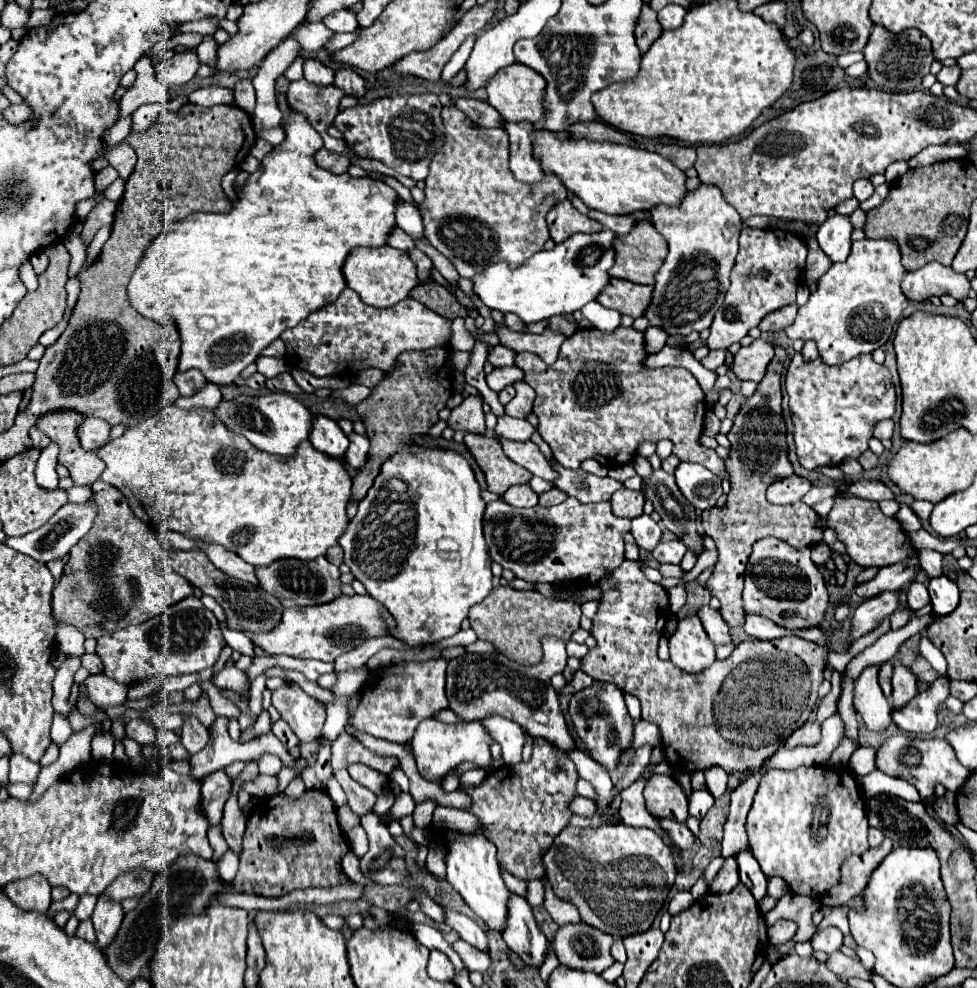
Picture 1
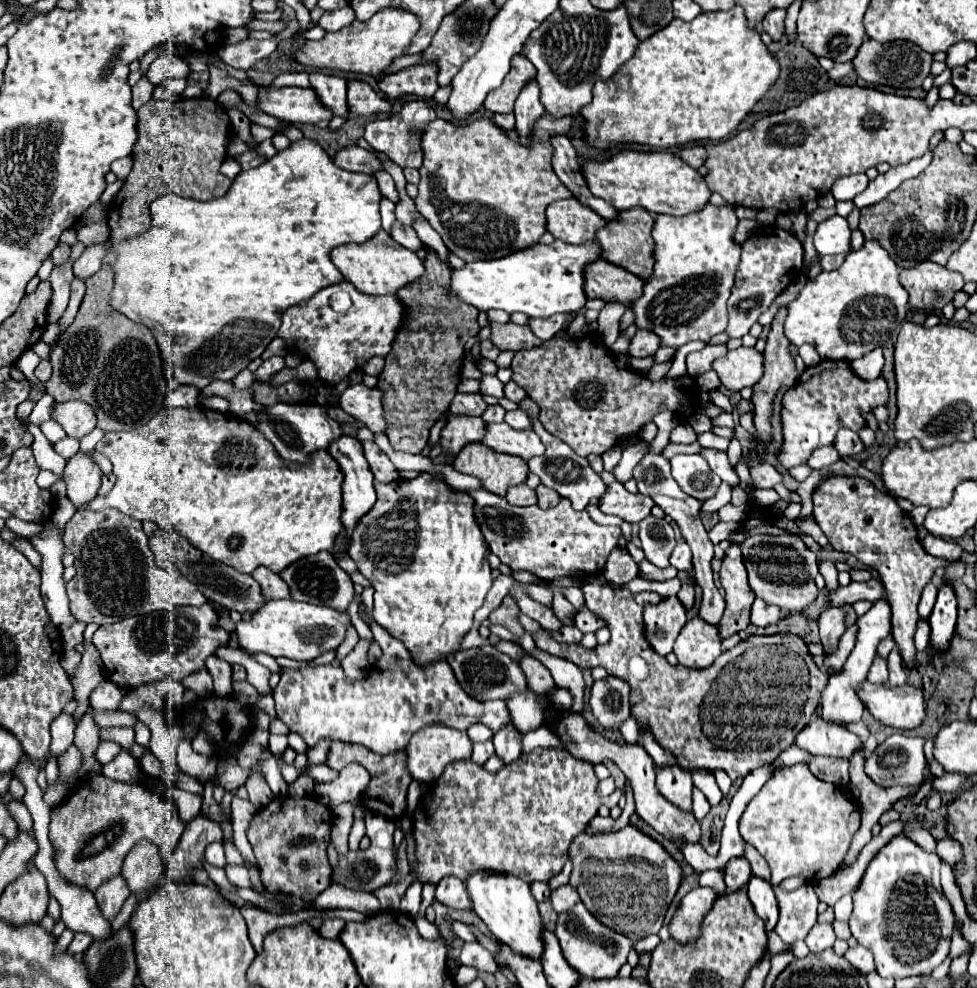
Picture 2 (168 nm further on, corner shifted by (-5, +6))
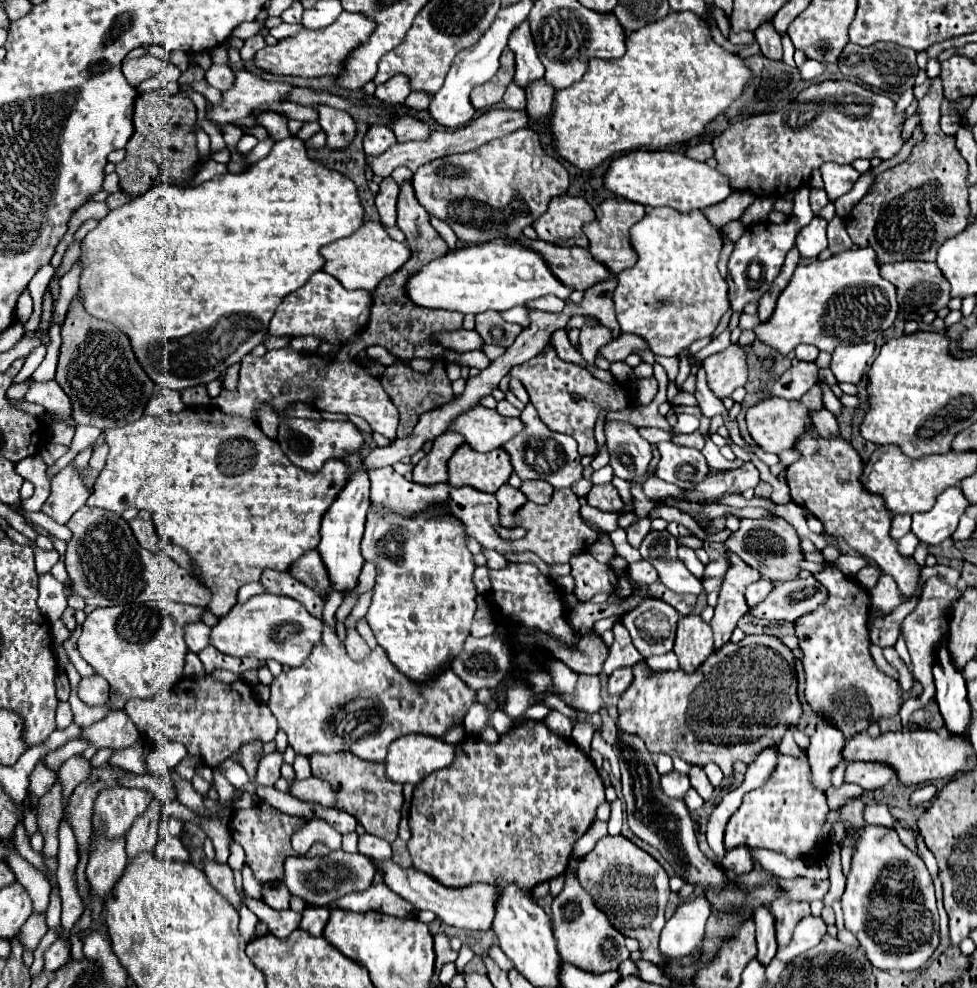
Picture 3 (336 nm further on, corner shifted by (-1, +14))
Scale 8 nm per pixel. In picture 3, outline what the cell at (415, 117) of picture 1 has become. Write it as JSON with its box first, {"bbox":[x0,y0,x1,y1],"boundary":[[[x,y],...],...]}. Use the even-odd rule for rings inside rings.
{"bbox":[364,126,396,156],"boundary":[[[370,126],[368,132],[366,132],[366,138],[364,138],[364,152],[370,154],[370,156],[376,156],[376,154],[382,154],[384,150],[388,150],[390,146],[396,144],[396,138],[394,138],[394,132],[388,128],[388,126]]]}

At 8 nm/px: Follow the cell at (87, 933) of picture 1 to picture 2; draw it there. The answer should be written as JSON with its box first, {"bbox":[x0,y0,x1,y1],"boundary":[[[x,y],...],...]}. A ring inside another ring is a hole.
{"bbox":[68,934,92,956],"boundary":[[[74,934],[68,950],[70,950],[72,956],[78,956],[78,954],[84,954],[90,944],[92,944],[92,942],[90,942],[90,938],[86,938],[86,934]]]}

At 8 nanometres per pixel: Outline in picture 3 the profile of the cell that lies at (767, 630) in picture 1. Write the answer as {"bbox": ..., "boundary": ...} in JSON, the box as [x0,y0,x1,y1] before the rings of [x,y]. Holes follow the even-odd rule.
{"bbox":[746,580,772,606],"boundary":[[[758,580],[758,582],[750,584],[748,590],[746,590],[748,606],[756,606],[756,602],[762,602],[762,598],[766,598],[766,594],[770,590],[772,590],[772,582],[770,580]]]}

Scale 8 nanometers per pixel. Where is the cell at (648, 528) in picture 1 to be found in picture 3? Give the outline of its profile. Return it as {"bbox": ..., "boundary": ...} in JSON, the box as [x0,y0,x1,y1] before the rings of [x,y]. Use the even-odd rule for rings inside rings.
{"bbox":[640,530,702,594],"boundary":[[[650,530],[640,544],[642,558],[650,560],[652,566],[658,570],[660,582],[674,592],[690,592],[700,594],[702,582],[688,572],[688,568],[680,562],[676,554],[678,542],[668,530]]]}

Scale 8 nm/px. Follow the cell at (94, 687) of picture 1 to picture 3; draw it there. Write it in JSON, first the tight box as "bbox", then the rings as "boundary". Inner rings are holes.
{"bbox":[78,676,110,706],"boundary":[[[90,676],[82,678],[78,686],[78,696],[88,706],[102,706],[108,702],[110,696],[110,684],[102,676]]]}

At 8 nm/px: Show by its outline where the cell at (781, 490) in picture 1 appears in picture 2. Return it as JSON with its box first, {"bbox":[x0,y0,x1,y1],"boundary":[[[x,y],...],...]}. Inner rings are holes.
{"bbox":[750,462,782,488],"boundary":[[[754,462],[750,466],[750,474],[752,474],[752,480],[754,480],[756,488],[774,488],[774,484],[782,482],[780,472],[766,462],[758,462],[758,464]]]}

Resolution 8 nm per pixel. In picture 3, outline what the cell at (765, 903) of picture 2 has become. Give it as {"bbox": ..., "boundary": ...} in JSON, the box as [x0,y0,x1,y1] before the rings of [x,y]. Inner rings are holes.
{"bbox":[754,906,776,966],"boundary":[[[758,906],[754,908],[754,922],[756,922],[756,942],[758,942],[758,960],[768,966],[768,962],[776,956],[776,936],[774,936],[774,916],[770,908]]]}

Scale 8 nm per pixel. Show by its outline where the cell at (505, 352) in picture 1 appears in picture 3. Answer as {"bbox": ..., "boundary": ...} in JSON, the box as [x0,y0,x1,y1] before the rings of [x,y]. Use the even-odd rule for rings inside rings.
{"bbox":[438,330,482,352],"boundary":[[[458,330],[450,334],[438,334],[438,342],[450,350],[466,352],[466,350],[480,350],[482,348],[482,338],[478,336],[476,330]]]}

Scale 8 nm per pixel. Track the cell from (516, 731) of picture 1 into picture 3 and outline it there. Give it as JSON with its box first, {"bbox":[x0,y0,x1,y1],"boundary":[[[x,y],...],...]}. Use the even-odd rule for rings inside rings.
{"bbox":[268,626,476,762],"boundary":[[[324,626],[322,640],[318,642],[318,646],[314,646],[314,650],[312,650],[312,654],[306,658],[306,662],[304,662],[302,666],[296,666],[296,668],[282,670],[280,676],[274,678],[268,708],[270,708],[272,714],[278,718],[278,726],[288,734],[288,744],[296,750],[296,754],[314,754],[314,752],[324,752],[324,754],[328,754],[328,752],[342,752],[342,750],[344,750],[344,752],[352,752],[352,754],[356,754],[356,756],[360,756],[360,758],[364,758],[364,760],[382,762],[382,760],[386,758],[386,754],[388,754],[388,746],[390,746],[392,740],[396,740],[396,738],[400,738],[400,736],[406,736],[406,734],[428,734],[428,736],[438,736],[438,738],[442,738],[442,736],[444,736],[448,730],[452,730],[454,726],[462,726],[462,724],[464,724],[464,718],[466,718],[466,714],[468,714],[468,710],[470,710],[472,704],[476,704],[476,692],[470,690],[450,668],[442,670],[442,672],[440,672],[436,678],[432,678],[432,680],[426,680],[426,682],[410,682],[402,672],[398,672],[396,666],[392,666],[388,654],[382,652],[380,646],[376,646],[376,648],[370,652],[370,656],[364,658],[362,662],[354,662],[354,660],[346,654],[346,650],[342,648],[342,642],[338,640],[336,632],[334,632],[332,628],[328,628],[328,626]]]}

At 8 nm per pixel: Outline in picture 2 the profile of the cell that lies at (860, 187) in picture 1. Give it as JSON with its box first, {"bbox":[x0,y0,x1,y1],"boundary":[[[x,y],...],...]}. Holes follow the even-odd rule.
{"bbox":[832,174,868,200],"boundary":[[[854,174],[854,176],[842,176],[832,184],[832,196],[840,200],[852,200],[856,194],[864,192],[868,186],[866,174]]]}

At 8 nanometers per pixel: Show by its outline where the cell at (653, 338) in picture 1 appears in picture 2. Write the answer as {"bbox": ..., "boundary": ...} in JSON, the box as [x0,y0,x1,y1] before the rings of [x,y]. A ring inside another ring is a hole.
{"bbox":[628,330,658,358],"boundary":[[[638,330],[636,336],[632,338],[630,346],[628,346],[628,354],[632,358],[648,358],[654,356],[654,352],[658,350],[658,336],[650,334],[648,330]]]}

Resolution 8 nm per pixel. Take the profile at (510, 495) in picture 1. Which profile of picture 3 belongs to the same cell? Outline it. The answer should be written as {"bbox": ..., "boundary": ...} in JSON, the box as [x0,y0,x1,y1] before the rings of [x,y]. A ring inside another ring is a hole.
{"bbox":[496,484,526,528],"boundary":[[[504,484],[498,488],[496,498],[500,502],[500,516],[502,516],[502,526],[512,528],[512,514],[526,502],[526,494],[522,494],[520,488],[514,488],[510,484]]]}

